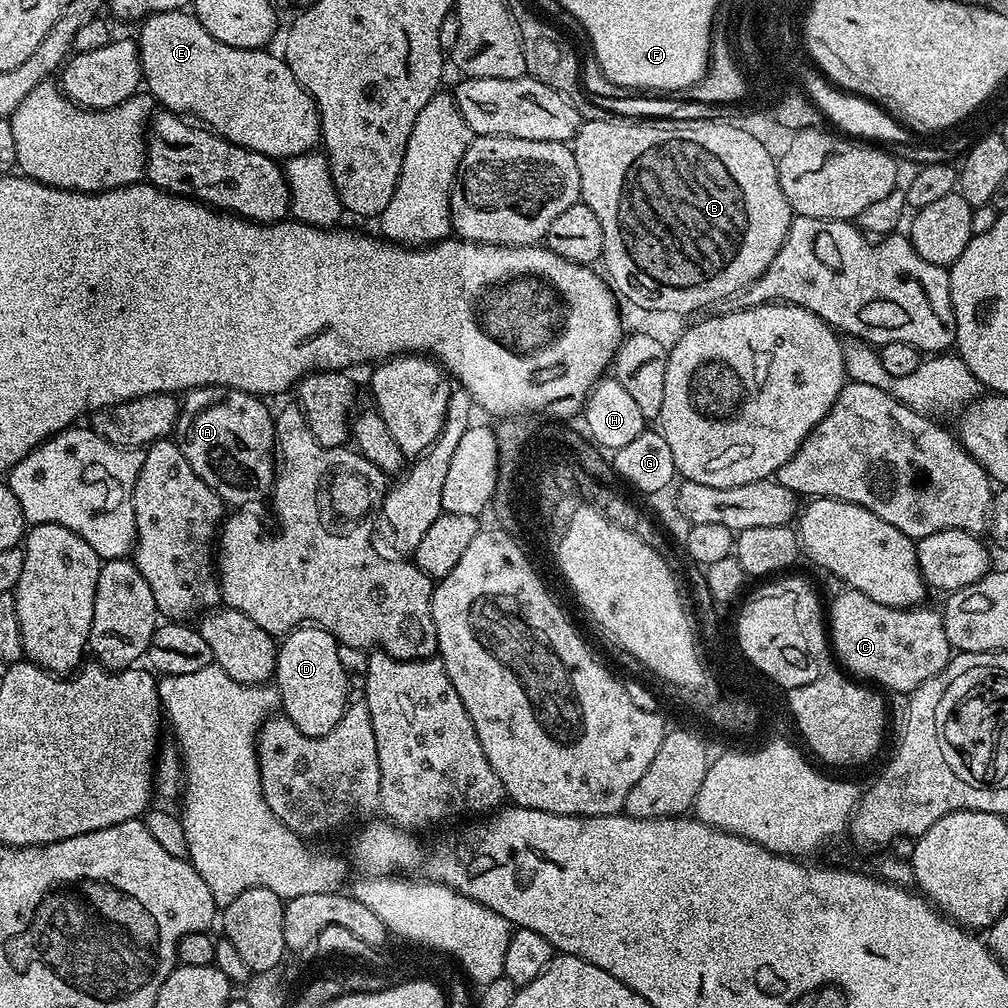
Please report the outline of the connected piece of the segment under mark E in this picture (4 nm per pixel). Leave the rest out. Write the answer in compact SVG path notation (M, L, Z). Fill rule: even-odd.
M188 10L153 12L140 26L143 83L161 109L195 118L223 140L280 162L311 153L321 143L320 112L279 55L226 46Z

